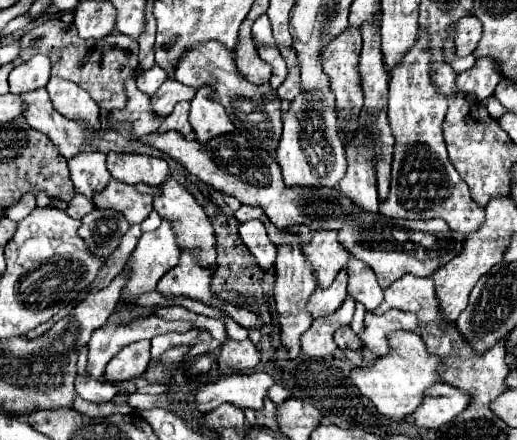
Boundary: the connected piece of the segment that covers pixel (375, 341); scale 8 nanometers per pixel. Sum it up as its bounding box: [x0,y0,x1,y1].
[359,311,419,355]

